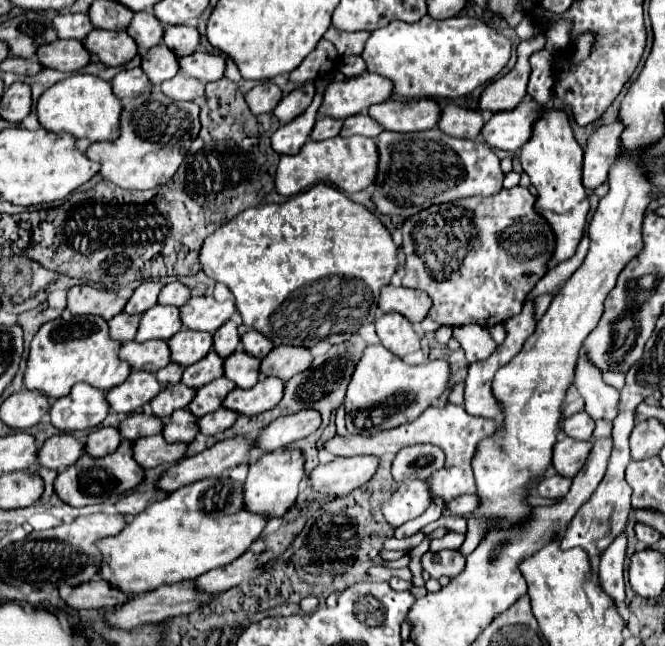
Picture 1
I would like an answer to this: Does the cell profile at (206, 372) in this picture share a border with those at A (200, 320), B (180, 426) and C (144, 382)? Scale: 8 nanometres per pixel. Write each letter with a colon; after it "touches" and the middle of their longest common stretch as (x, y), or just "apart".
A: apart
B: apart
C: apart

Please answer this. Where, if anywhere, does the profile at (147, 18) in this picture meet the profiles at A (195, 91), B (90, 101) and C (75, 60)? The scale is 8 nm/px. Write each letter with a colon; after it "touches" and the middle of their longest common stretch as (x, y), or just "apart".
A: apart
B: apart
C: apart

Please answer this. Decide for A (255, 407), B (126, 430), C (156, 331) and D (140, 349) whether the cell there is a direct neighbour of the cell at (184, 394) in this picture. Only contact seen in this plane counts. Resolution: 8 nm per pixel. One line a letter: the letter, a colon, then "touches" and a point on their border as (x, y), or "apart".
A: apart
B: touches (157, 416)
C: apart
D: apart

